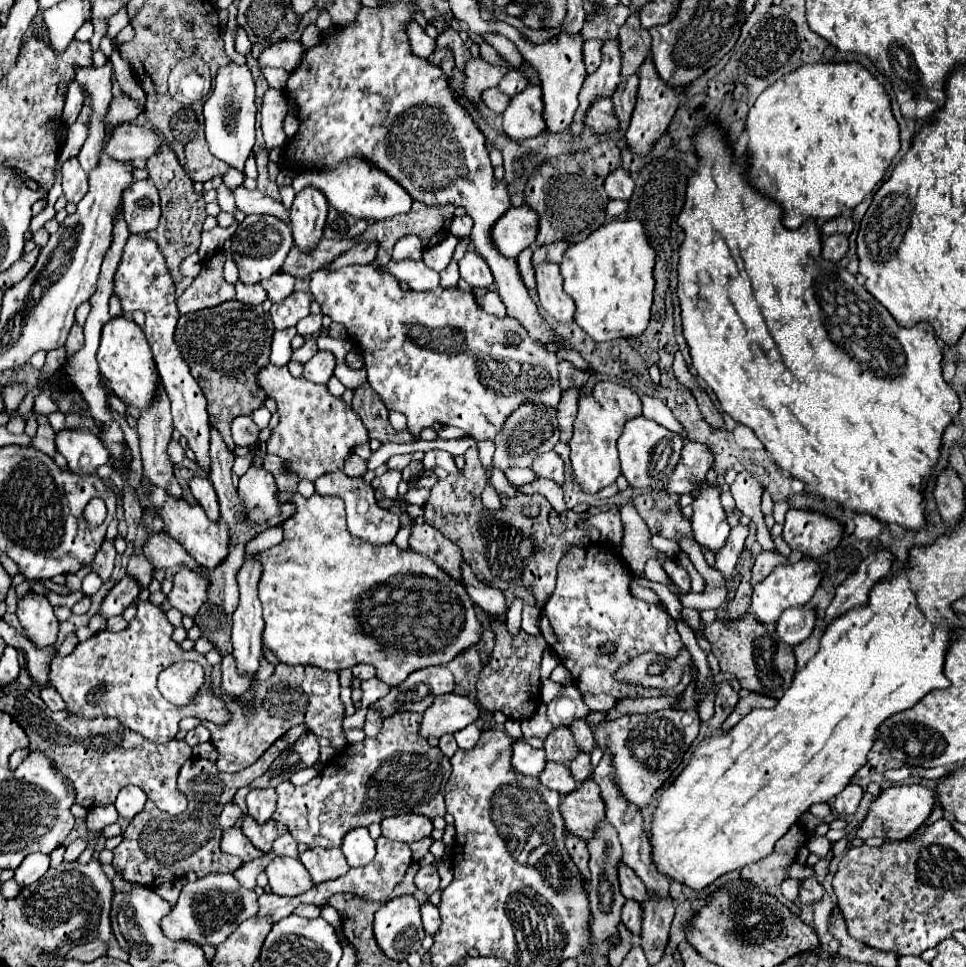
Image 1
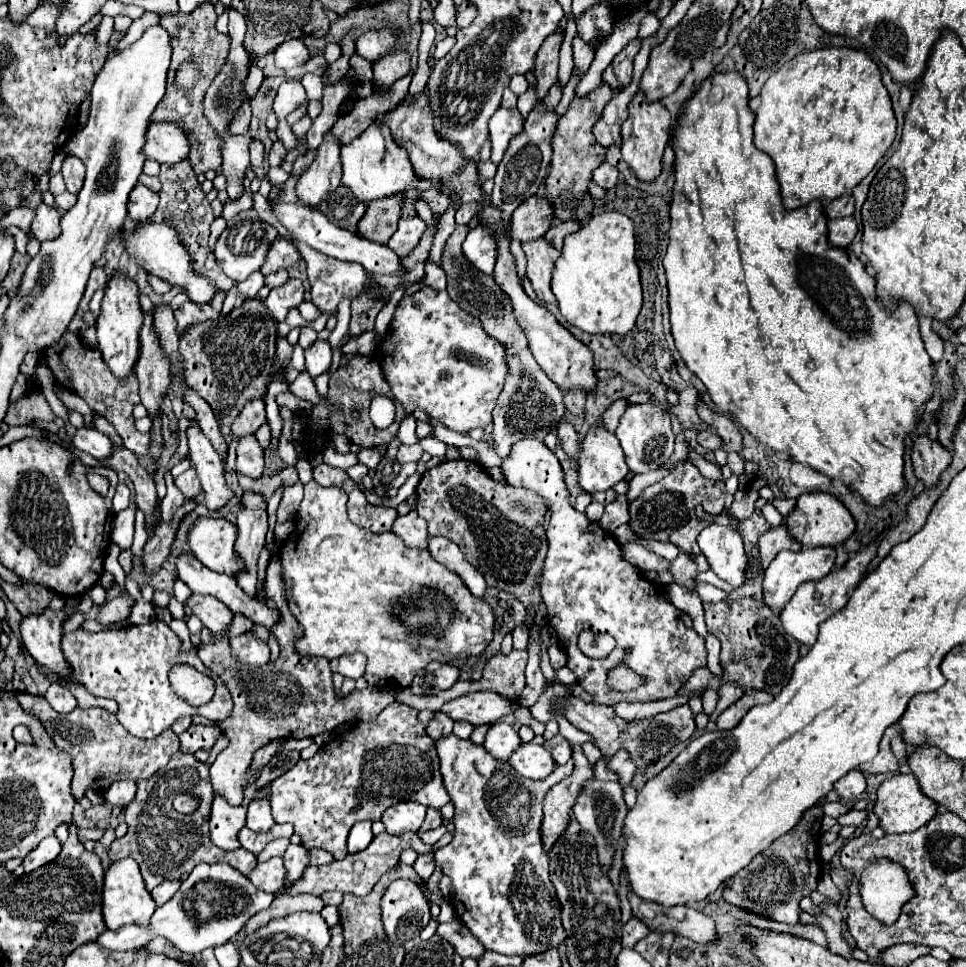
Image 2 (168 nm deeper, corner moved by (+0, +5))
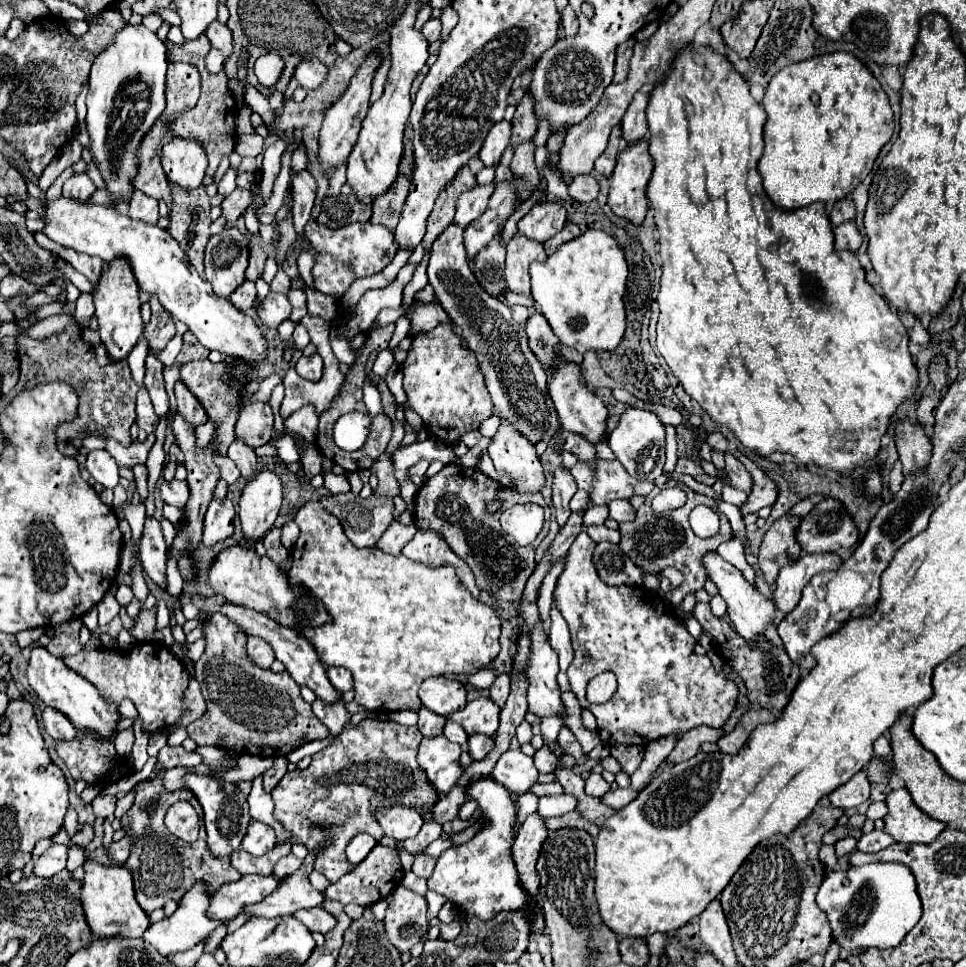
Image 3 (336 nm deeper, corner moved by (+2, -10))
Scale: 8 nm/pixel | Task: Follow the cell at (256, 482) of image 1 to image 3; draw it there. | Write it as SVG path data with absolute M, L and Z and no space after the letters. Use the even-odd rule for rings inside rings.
M234 439L228 447L228 457L236 463L236 467L242 471L244 479L250 479L256 473L256 453L252 447L248 447L244 441Z

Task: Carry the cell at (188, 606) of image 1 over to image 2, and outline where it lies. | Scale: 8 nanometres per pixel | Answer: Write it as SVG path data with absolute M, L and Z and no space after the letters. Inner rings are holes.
M192 594L186 600L186 606L194 616L202 620L206 628L216 634L216 640L208 646L200 646L200 660L218 674L224 684L230 688L234 696L232 716L224 722L218 722L220 730L228 736L230 744L222 750L216 762L210 766L210 780L214 792L224 796L230 806L242 804L242 788L258 778L258 772L250 772L252 756L264 744L276 738L314 738L322 732L332 732L342 722L350 722L356 718L358 722L370 722L372 716L382 712L390 702L396 699L396 692L382 690L378 687L367 687L350 692L346 698L338 698L332 690L332 670L328 658L304 658L294 652L294 636L296 626L290 624L290 640L282 642L282 654L276 664L268 664L264 668L242 668L230 656L230 644L224 638L224 630L232 620L232 612L214 596Z

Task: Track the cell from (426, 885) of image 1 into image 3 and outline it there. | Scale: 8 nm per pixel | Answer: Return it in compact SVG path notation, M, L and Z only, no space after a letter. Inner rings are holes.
M416 853L414 855L414 865L412 865L412 871L424 879L428 879L434 871L434 865L436 865L436 859L426 855L426 853Z

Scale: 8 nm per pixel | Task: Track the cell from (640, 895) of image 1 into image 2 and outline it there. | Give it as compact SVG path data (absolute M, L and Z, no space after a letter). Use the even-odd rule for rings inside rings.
M628 890L628 902L632 906L632 914L638 916L652 930L670 930L680 936L690 936L690 940L702 944L714 942L714 920L692 906L678 904L664 908L654 900L644 900L636 896L632 890Z

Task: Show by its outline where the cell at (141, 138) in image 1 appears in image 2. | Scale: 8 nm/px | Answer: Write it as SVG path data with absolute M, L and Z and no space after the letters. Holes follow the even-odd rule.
M152 122L146 130L146 142L142 146L142 154L160 164L174 164L178 160L188 158L190 144L182 128L178 124Z

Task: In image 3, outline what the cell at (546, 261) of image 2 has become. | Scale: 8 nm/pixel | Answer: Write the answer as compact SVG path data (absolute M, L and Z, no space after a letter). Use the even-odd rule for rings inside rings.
M516 233L508 241L508 253L506 253L506 279L508 289L514 293L520 293L524 297L530 297L530 273L528 267L532 261L544 261L546 253L542 243L532 241L520 233Z

